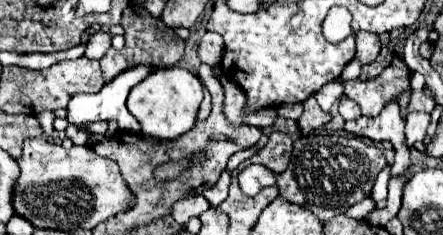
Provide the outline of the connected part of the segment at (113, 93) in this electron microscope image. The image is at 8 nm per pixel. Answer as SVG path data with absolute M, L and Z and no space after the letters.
M140 65L140 67L130 67L128 71L122 71L118 77L114 77L112 81L108 81L100 93L78 93L70 99L68 103L68 121L72 125L80 125L80 123L88 123L88 121L110 121L114 119L120 127L120 131L132 131L132 133L140 133L140 125L138 121L128 113L126 109L126 99L128 93L134 85L138 85L144 77L148 77L152 73L154 67L148 65Z

